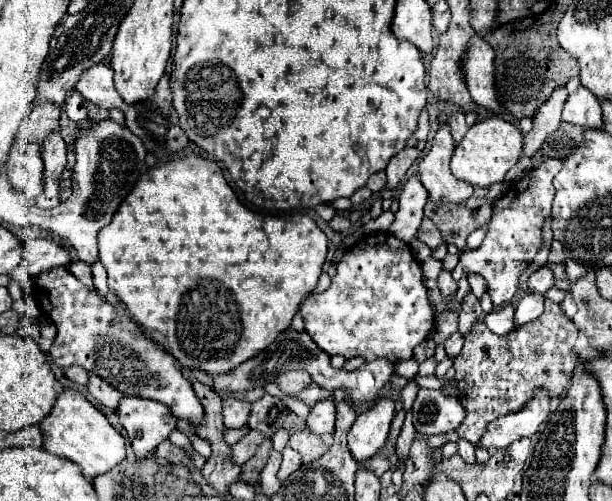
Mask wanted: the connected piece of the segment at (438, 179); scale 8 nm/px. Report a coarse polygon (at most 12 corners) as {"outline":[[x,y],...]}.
{"outline":[[435,133],[417,177],[435,205],[465,203],[469,183],[451,175],[455,141]]}

